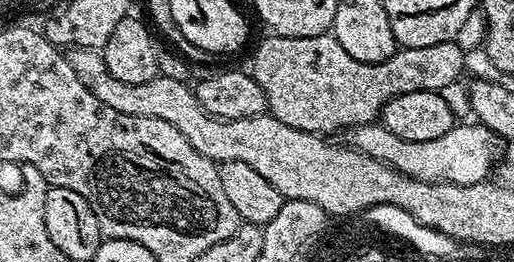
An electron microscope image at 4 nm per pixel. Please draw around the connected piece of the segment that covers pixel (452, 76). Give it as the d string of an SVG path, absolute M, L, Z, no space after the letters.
M333 33L307 38L279 38L269 36L254 50L253 78L266 97L266 110L270 117L297 130L319 136L334 136L337 130L349 131L356 126L369 126L381 115L382 109L397 94L421 90L449 91L449 86L462 74L466 66L467 51L455 41L432 44L428 48L398 48L383 62L352 60L335 40Z

